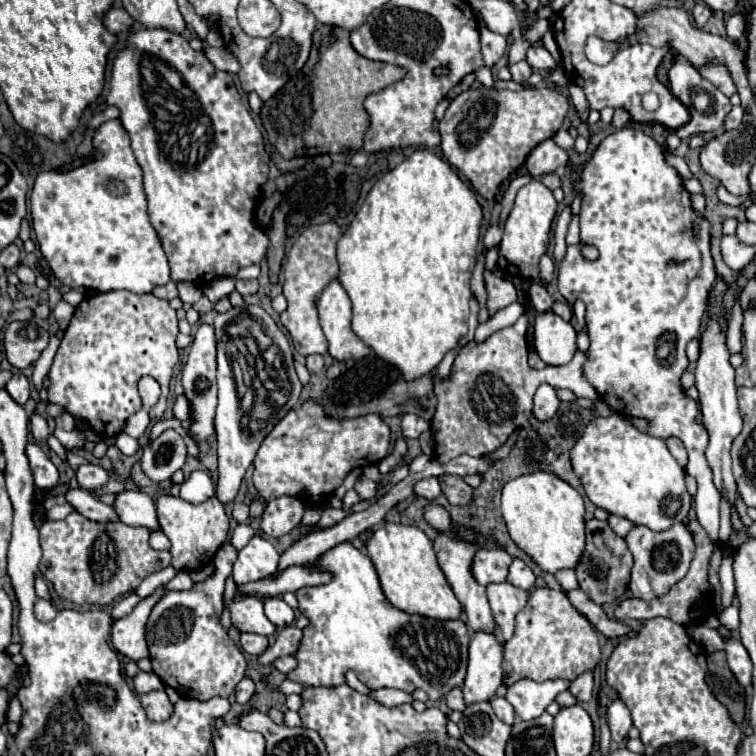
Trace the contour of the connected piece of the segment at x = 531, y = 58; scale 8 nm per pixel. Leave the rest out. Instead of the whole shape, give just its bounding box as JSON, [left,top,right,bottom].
[525,46,555,70]

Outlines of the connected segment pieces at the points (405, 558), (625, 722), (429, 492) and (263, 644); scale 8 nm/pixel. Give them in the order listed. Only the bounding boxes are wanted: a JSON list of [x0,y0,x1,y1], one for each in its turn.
[[367,522,463,620],[607,700,631,744],[413,478,441,500],[241,634,269,656]]

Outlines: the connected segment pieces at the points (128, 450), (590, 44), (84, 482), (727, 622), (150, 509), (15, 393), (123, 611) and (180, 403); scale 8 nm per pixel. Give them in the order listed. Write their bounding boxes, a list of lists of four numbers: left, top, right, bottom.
[[117,432,139,456],[585,36,621,64],[77,464,109,490],[721,606,739,631],[115,492,161,532],[7,372,31,404],[111,592,141,620],[173,394,191,420]]

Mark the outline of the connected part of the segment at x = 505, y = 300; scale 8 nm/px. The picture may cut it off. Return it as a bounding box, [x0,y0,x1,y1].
[483,270,515,316]

